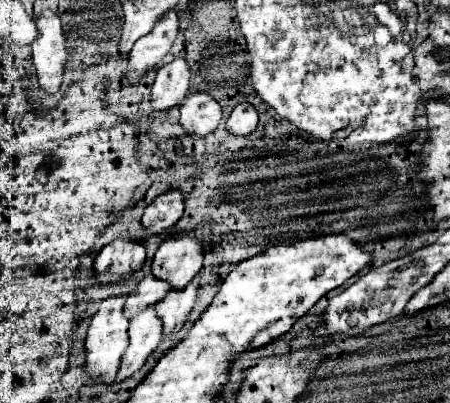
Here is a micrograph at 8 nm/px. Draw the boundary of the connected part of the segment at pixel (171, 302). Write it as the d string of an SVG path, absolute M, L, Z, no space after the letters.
M200 275L194 277L194 281L190 281L190 285L186 285L186 289L170 289L170 293L166 293L164 301L158 301L156 311L164 323L164 335L176 333L182 327L182 323L186 321L188 313L194 307L198 281L200 281Z

